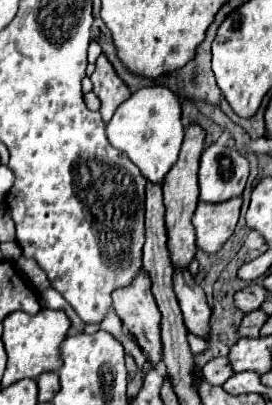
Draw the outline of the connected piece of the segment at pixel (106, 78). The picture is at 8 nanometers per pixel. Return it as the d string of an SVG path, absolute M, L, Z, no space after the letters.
M100 55L96 61L96 71L92 73L92 83L94 83L94 93L98 95L98 99L102 101L100 107L100 115L102 121L110 121L114 111L118 109L120 103L126 101L126 97L130 97L128 87L122 83L122 79L116 75L114 67L110 65L110 61Z

